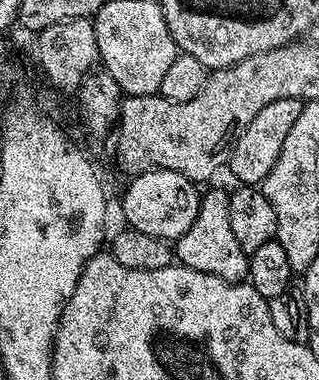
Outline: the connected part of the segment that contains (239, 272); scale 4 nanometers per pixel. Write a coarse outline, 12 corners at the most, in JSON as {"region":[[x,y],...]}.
{"region":[[230,192],[199,198],[174,242],[178,264],[243,281],[249,255],[229,223]]}

